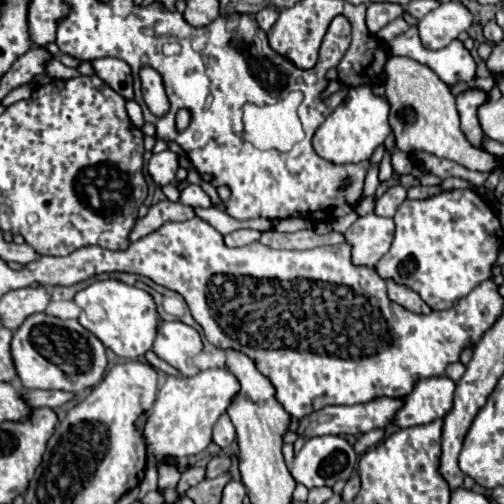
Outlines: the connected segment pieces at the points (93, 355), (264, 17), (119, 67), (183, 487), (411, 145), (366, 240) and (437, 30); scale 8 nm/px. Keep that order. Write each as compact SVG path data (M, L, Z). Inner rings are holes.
M32 314L14 332L12 358L24 388L82 392L96 386L106 370L106 348L78 320L60 320L48 314Z
M264 8L264 10L260 10L260 12L256 14L256 22L258 22L258 26L260 26L264 32L268 32L268 30L272 28L272 24L276 22L276 18L278 18L278 10L276 10L276 8Z
M98 58L92 62L96 74L118 94L122 94L124 98L132 98L134 90L132 90L132 74L130 74L130 66L124 60L118 58Z
M188 468L188 470L180 476L180 482L178 482L178 486L176 486L178 496L184 496L186 490L192 488L194 484L202 482L202 478L204 478L204 468Z
M390 56L386 62L386 100L390 102L390 126L396 136L396 148L406 154L432 154L438 158L462 164L468 170L496 172L502 168L502 160L478 146L472 146L460 130L460 116L456 100L450 88L424 64L412 58Z
M376 214L360 216L346 232L346 242L352 246L354 266L376 266L376 262L388 252L394 238L392 218L380 218Z
M444 2L436 10L428 12L418 22L422 46L428 50L440 50L458 38L460 32L468 30L472 14L460 2Z

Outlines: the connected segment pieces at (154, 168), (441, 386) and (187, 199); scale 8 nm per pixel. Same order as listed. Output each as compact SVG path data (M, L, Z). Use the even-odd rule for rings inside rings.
M170 150L152 154L152 158L148 162L148 172L158 186L172 184L176 180L176 170L178 170L178 156Z
M446 376L424 378L424 382L418 382L412 394L404 398L404 406L398 410L394 422L400 428L410 428L444 418L448 410L452 410L454 390L456 384Z
M188 184L182 192L180 192L180 202L186 204L186 206L202 206L202 208L210 208L210 198L208 194L198 186L198 184Z

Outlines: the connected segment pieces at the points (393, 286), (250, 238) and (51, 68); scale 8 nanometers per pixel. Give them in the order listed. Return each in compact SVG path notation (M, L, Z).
M388 280L388 298L392 298L392 302L404 306L406 310L414 312L414 314L426 314L428 306L420 300L420 296L416 292L412 292L406 286L400 286L392 280Z
M236 230L236 232L224 236L226 246L232 246L232 248L252 244L252 242L256 242L256 240L260 240L260 232L256 232L256 230Z
M50 60L48 66L46 66L46 74L52 76L52 78L62 78L62 80L80 76L80 72L78 72L76 68L68 68L68 66L64 66L60 60Z

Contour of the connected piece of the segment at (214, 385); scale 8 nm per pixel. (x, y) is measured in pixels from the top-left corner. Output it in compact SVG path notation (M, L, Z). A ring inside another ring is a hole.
M204 370L194 378L168 376L164 386L158 390L152 414L144 426L144 440L148 448L148 464L152 466L160 458L168 456L192 456L202 452L212 442L212 426L220 414L228 410L232 398L238 394L240 384L228 370Z

